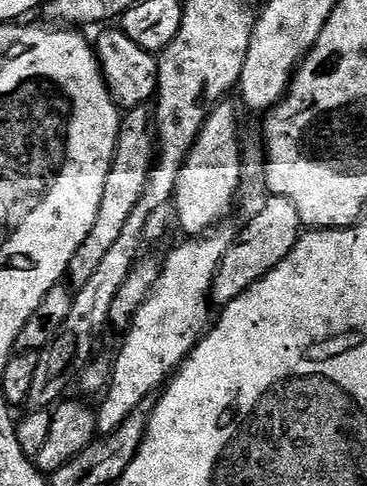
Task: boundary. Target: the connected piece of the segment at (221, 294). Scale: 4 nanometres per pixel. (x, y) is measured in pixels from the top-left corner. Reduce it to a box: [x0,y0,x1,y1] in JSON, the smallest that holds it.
[213,194,301,306]

